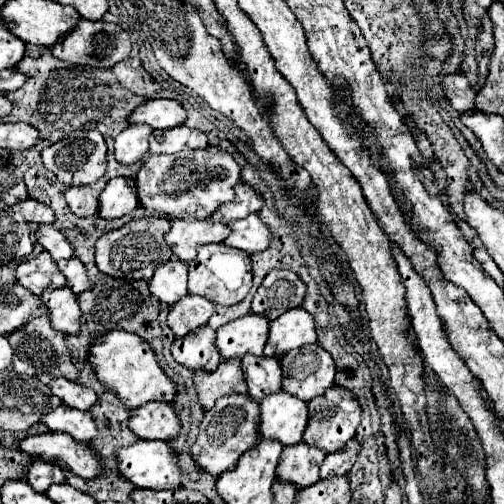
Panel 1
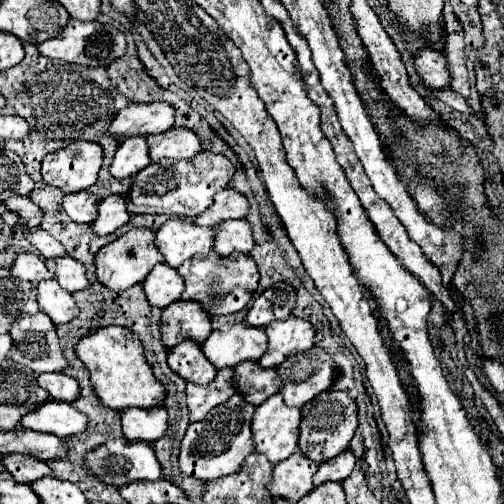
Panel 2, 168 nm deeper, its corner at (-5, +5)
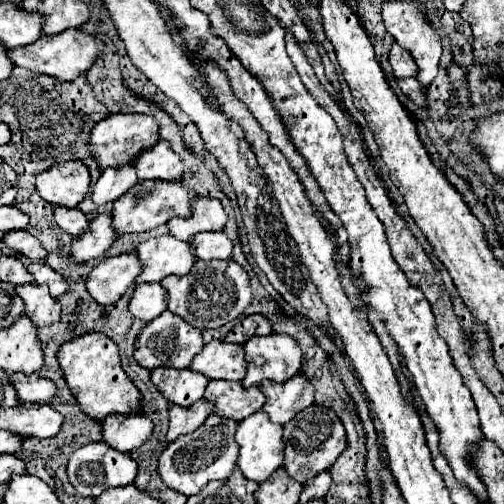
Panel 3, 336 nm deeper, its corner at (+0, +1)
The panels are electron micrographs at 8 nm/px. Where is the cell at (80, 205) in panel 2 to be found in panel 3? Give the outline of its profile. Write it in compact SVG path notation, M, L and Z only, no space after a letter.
M56 207L54 209L54 221L58 223L58 227L74 237L82 235L88 229L88 219L80 209L62 209Z

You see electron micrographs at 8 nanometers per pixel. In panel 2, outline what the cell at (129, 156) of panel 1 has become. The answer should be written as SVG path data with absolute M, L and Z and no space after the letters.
M145 135L127 137L125 141L121 141L121 145L119 145L119 149L117 149L115 157L113 157L111 175L123 179L123 177L139 173L149 163L151 163L151 159L149 159Z

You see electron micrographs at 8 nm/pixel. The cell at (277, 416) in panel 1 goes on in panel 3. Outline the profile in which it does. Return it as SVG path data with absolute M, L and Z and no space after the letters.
M258 411L258 413L252 413L250 417L246 417L244 421L240 421L238 429L236 429L236 435L234 435L240 451L238 451L238 469L242 471L242 475L248 479L248 481L254 481L254 483L264 483L280 465L282 465L282 427L280 425L274 425L266 413Z

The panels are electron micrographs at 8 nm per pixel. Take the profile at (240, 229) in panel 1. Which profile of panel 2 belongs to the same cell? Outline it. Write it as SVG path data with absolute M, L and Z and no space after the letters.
M247 219L223 221L221 225L215 227L213 249L223 257L231 255L233 251L249 253L253 245L255 245L255 239L253 239L253 231Z

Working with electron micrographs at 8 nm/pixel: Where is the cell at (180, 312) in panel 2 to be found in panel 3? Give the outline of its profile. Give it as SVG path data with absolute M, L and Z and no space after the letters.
M164 311L160 317L146 323L146 327L136 337L134 359L138 365L142 365L148 371L152 371L156 367L184 369L190 365L194 355L198 355L202 351L202 345L204 343L202 343L202 331L200 329L194 329L192 325L188 325L186 321L182 321L182 317L174 317L174 313Z

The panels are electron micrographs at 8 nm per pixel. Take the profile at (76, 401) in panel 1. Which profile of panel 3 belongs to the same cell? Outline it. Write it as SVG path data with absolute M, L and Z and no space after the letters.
M10 373L8 379L10 379L10 385L16 389L20 401L48 403L56 393L56 387L52 385L52 381L40 377L38 373L32 373L32 375Z

